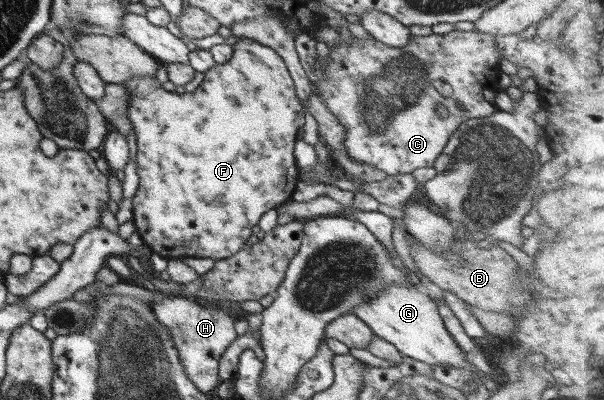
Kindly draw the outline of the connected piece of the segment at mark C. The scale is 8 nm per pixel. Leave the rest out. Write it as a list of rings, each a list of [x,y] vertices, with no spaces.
[[[452,30],[446,34],[432,34],[424,36],[411,37],[411,41],[404,47],[390,47],[385,43],[376,41],[375,38],[359,39],[354,38],[351,41],[340,40],[338,48],[330,48],[330,59],[327,67],[321,67],[316,57],[315,73],[320,80],[319,88],[322,93],[322,101],[328,106],[329,110],[340,120],[345,127],[345,148],[346,155],[358,163],[366,163],[384,171],[387,176],[398,173],[410,173],[423,167],[433,167],[435,160],[442,154],[450,136],[457,130],[457,127],[466,120],[474,118],[483,118],[492,115],[498,108],[495,104],[496,94],[502,89],[498,86],[498,76],[501,72],[499,63],[501,53],[498,51],[495,35],[491,33],[479,32],[478,30],[461,31]]]

